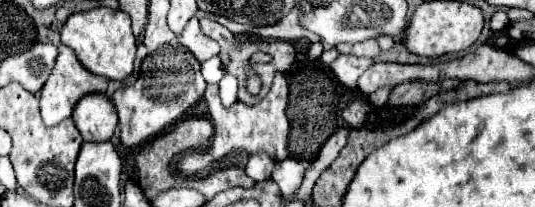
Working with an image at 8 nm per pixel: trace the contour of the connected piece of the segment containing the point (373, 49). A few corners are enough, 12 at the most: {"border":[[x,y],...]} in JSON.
{"border":[[376,40],[360,44],[338,44],[340,54],[380,56]]}

